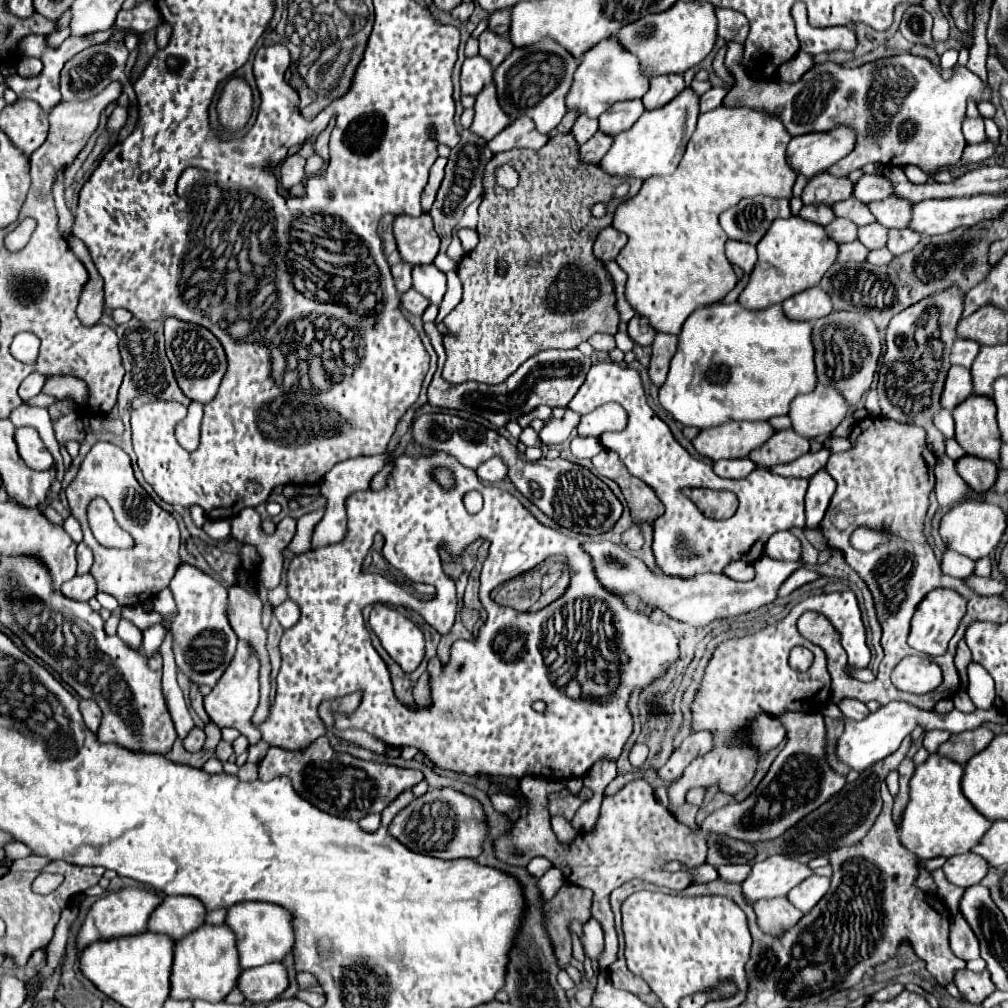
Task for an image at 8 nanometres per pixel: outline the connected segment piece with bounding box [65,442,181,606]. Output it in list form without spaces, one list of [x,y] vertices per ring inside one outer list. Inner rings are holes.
[[[97,442],[81,462],[75,480],[65,488],[65,495],[71,514],[81,522],[85,534],[83,542],[93,553],[91,576],[95,578],[99,592],[107,592],[115,596],[121,606],[137,606],[149,602],[155,596],[155,592],[163,590],[169,584],[169,578],[175,574],[177,566],[181,564],[181,558],[177,554],[179,550],[177,522],[169,512],[159,508],[151,500],[151,496],[143,490],[143,486],[135,480],[131,460],[119,446],[109,442]],[[95,498],[107,500],[107,504],[115,514],[117,524],[135,538],[133,548],[109,550],[95,540],[89,528],[86,510],[89,502]]]

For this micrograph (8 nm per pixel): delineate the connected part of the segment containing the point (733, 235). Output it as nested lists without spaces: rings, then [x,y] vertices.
[[[755,196],[743,198],[737,206],[723,212],[719,222],[731,240],[757,244],[765,236],[773,220],[789,216],[791,208],[787,198],[777,200],[769,196]]]

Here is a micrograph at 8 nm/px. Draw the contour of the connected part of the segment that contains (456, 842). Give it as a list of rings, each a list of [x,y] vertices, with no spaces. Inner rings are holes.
[[[447,786],[441,790],[429,790],[405,806],[389,824],[389,834],[419,854],[429,854],[443,860],[477,858],[483,852],[481,846],[489,834],[489,822],[481,802]]]

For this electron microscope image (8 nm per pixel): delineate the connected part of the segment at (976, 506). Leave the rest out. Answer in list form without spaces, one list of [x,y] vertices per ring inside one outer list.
[[[963,502],[959,506],[953,506],[941,518],[941,526],[939,526],[939,534],[945,546],[971,560],[989,556],[991,550],[999,544],[1003,530],[1005,530],[1005,514],[999,506],[989,504],[989,502]]]

